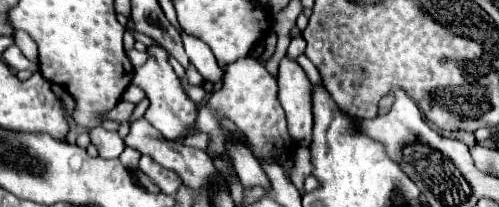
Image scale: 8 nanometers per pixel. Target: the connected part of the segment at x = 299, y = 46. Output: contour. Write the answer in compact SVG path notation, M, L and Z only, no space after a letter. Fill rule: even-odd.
M299 35L295 39L291 40L286 55L291 59L295 59L297 58L297 56L305 52L305 48L306 48L306 41L302 37L302 35Z

